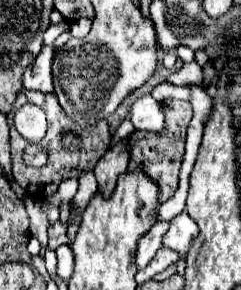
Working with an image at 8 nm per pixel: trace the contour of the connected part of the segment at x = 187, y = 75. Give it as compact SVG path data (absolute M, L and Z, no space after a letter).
M182 67L177 73L169 76L167 80L174 83L174 85L201 85L204 78L201 67Z

